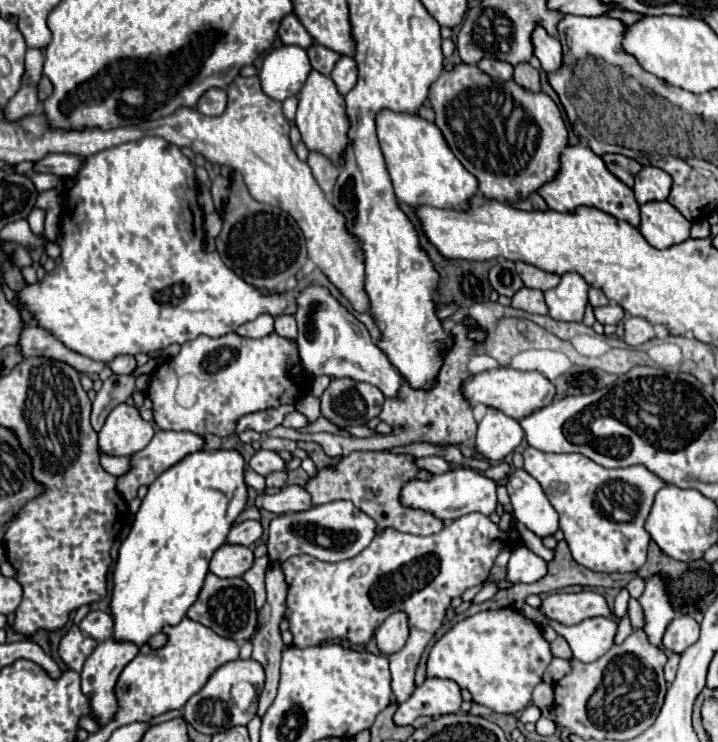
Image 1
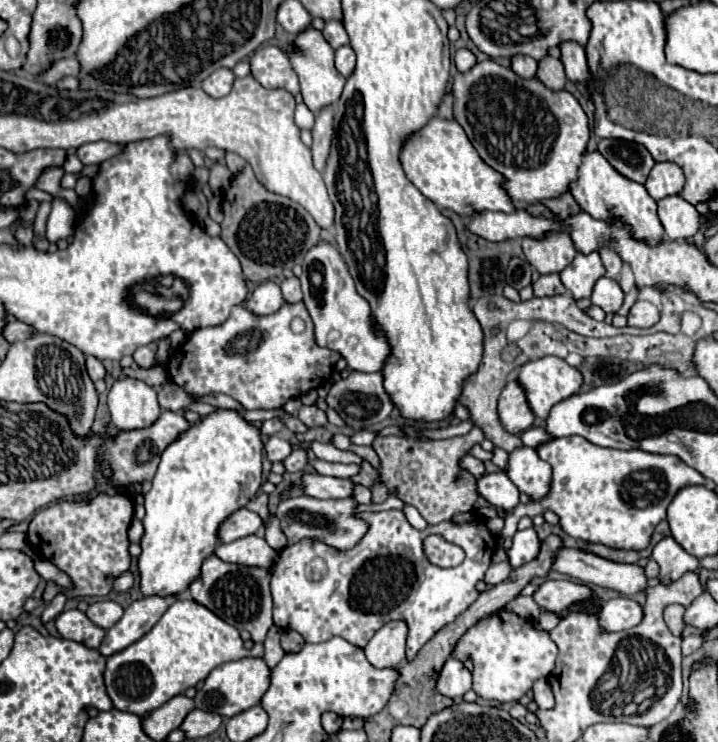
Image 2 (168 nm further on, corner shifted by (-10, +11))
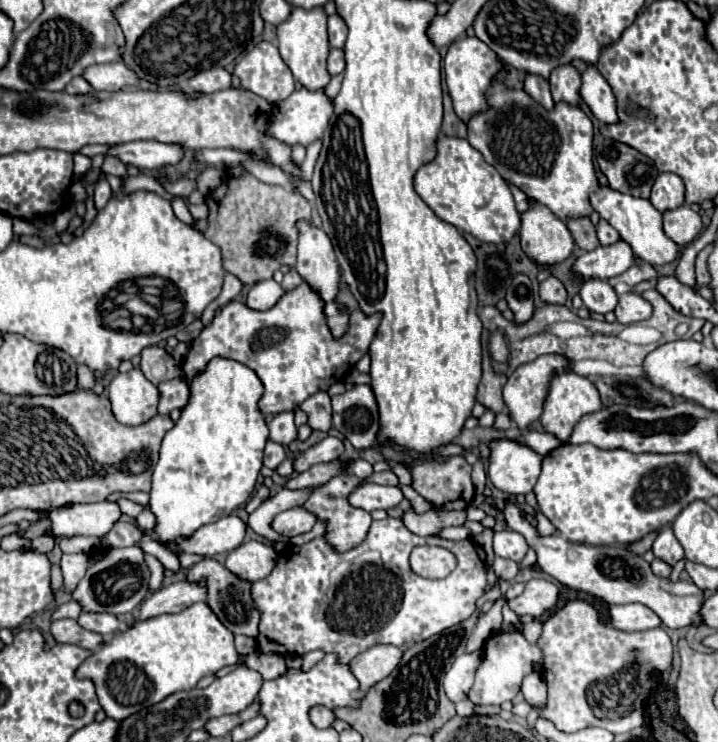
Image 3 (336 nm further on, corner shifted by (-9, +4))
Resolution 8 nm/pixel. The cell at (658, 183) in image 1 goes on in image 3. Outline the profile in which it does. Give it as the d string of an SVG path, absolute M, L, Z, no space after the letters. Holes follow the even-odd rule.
M665 172L665 174L657 176L649 200L659 212L681 206L683 198L685 198L685 184L677 174Z

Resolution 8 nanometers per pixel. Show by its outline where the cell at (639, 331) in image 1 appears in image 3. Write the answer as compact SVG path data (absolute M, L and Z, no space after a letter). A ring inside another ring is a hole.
M621 294L619 296L619 304L615 308L615 316L621 324L635 324L635 322L643 322L653 314L651 304L639 296L639 294Z

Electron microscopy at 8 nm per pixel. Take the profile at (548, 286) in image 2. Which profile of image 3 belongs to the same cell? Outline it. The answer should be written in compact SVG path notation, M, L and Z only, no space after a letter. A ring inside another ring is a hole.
M549 276L545 282L539 284L539 298L543 302L551 302L551 304L565 304L567 292L557 278Z

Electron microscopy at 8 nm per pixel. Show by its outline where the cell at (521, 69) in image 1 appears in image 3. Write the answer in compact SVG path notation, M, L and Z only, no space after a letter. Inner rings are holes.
M569 64L557 66L549 76L549 84L551 84L551 94L555 102L567 102L573 106L581 102L581 96L579 96L581 78L573 66Z

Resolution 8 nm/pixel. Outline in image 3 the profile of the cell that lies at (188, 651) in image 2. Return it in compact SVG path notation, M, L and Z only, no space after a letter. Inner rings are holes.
M197 602L179 614L161 614L145 622L135 622L125 632L115 634L109 642L103 644L99 652L95 652L91 658L87 658L79 666L77 676L93 680L97 688L99 704L103 706L105 714L121 722L125 720L125 716L131 716L133 712L139 712L141 708L149 708L175 692L195 688L195 684L201 678L217 674L221 668L235 664L237 658L239 658L239 652L235 650L233 634L219 622L219 618L211 612L211 608L205 602Z

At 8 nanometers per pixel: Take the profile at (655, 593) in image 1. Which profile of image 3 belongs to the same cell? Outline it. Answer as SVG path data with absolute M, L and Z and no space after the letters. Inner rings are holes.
M669 526L663 528L659 532L659 536L655 538L655 542L653 542L653 554L655 554L655 558L667 562L669 566L675 566L679 560L685 558L683 548L681 548L679 540L675 538L675 534L673 534L673 530Z

